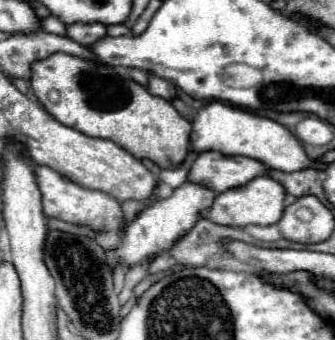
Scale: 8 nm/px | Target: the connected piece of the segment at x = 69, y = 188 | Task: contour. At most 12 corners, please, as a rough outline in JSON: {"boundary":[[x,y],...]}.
{"boundary":[[36,167],[44,213],[120,243],[120,201]]}

